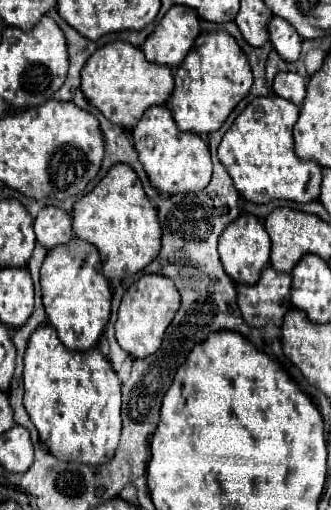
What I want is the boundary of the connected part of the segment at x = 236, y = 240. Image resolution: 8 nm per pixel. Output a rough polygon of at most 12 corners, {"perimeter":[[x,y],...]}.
{"perimeter":[[247,213],[221,233],[219,255],[235,283],[253,285],[271,241]]}

